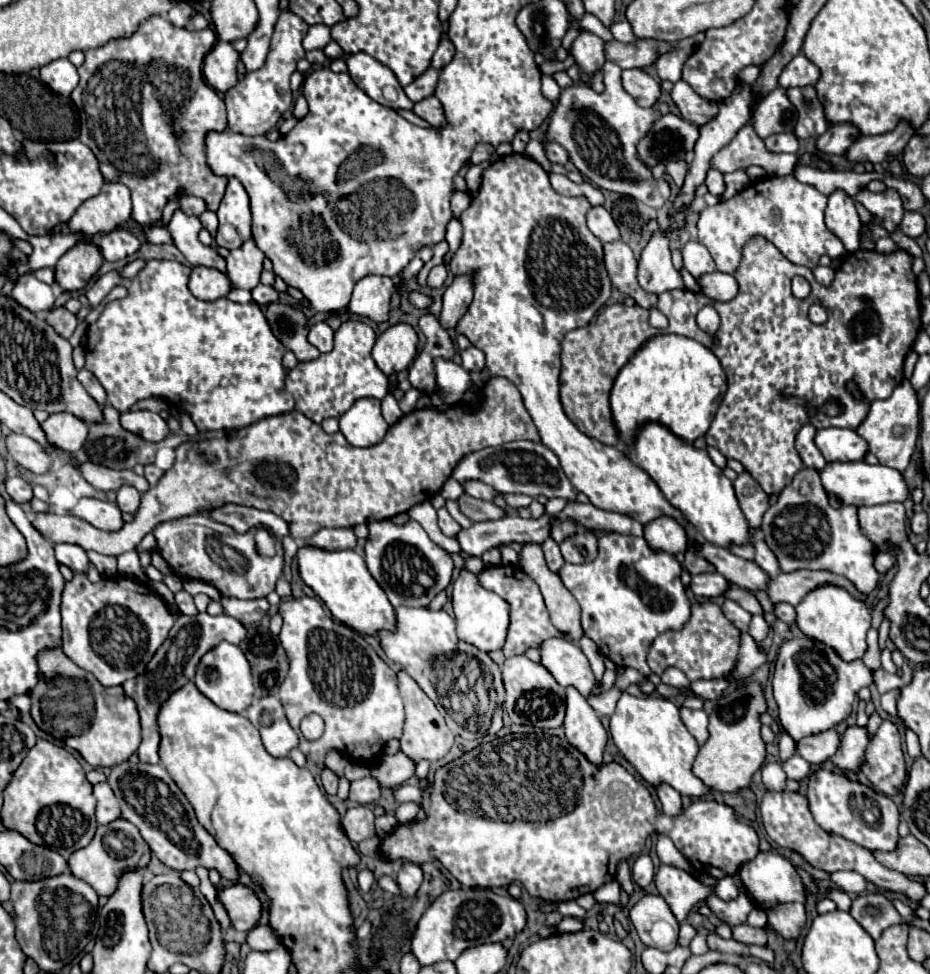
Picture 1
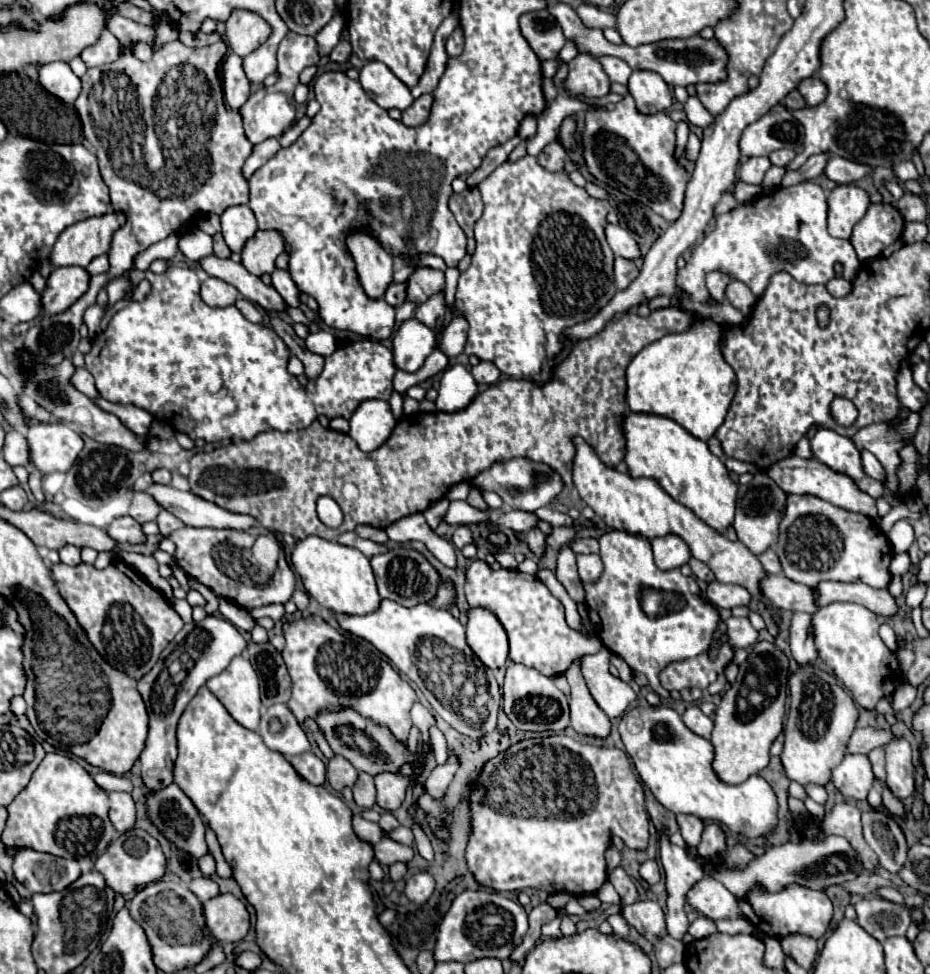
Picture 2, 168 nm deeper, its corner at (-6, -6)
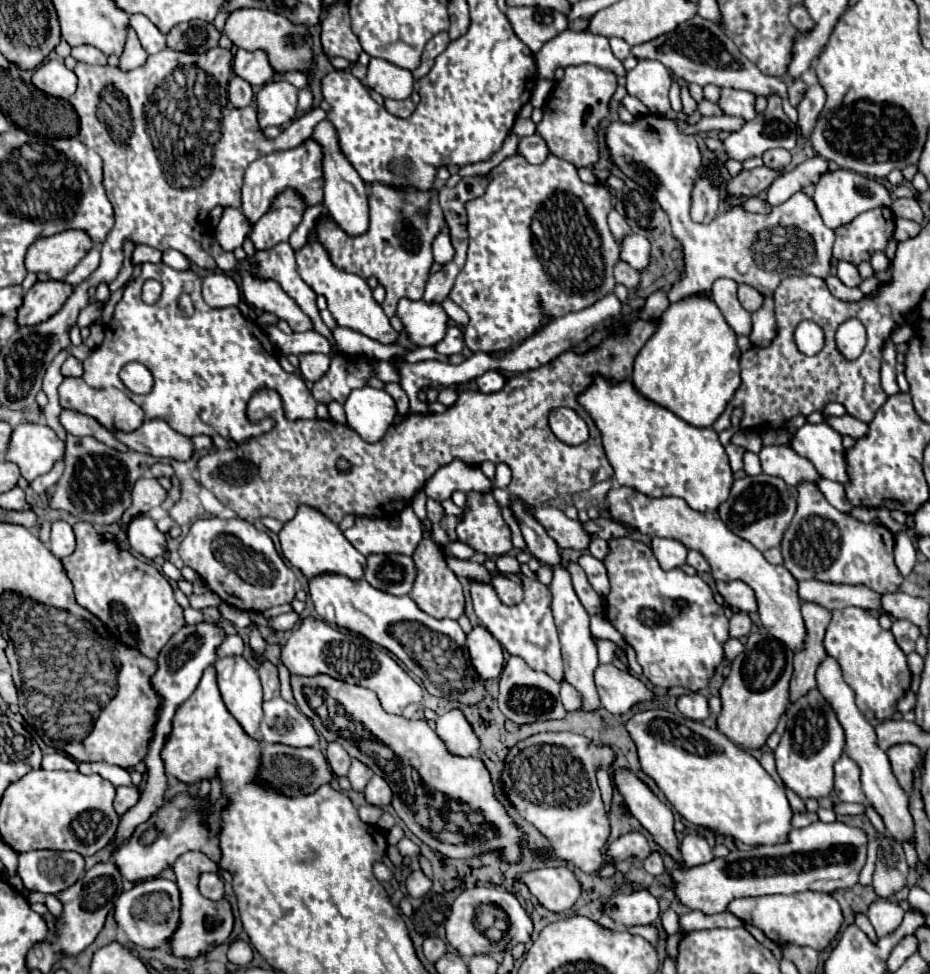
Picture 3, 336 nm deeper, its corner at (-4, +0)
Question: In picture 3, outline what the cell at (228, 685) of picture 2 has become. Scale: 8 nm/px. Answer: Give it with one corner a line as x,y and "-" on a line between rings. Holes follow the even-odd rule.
225,657
215,661
215,669
227,711
253,737
263,719
263,693
255,667
243,657

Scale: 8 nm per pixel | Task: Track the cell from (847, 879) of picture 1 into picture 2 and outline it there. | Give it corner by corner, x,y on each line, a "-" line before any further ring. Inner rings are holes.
877,887
873,893
879,895
879,897
883,897
883,899
887,899
887,901
893,901
893,903
901,903
901,905
905,905
905,903
903,903
903,897
901,897
899,891
893,889
893,887

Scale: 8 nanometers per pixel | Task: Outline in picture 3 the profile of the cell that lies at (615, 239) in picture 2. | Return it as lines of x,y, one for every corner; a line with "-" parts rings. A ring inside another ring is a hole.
627,235
621,243
621,259
637,271
647,269
649,267
649,241
643,235

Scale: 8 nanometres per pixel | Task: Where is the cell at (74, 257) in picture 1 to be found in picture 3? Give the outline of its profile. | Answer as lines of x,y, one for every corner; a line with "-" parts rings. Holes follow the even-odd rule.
37,281
23,297
21,307
17,309
17,317
15,323
21,325
39,325
43,321
47,321
51,315
55,315
63,303
67,301
67,297
71,295
73,289
69,289
69,285
65,285
63,281

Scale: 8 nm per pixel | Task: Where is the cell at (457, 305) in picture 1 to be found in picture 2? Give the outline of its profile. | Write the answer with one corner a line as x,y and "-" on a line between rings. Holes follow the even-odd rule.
455,315
451,319
451,323
445,327
443,335
441,335
441,343
439,349
447,355
447,357
455,357
463,351
465,339
467,339
467,319
463,315

